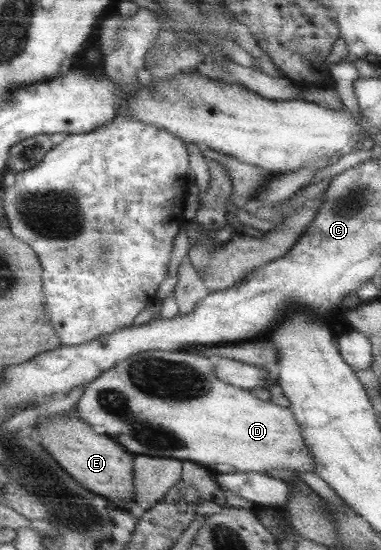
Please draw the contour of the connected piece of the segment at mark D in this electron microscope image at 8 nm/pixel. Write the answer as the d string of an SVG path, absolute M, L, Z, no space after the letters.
M149 350L132 354L84 385L76 403L79 418L102 435L114 438L127 452L152 457L193 460L202 465L229 464L237 472L296 470L312 472L314 458L305 446L301 427L287 408L256 398L214 375L213 360L197 353Z

